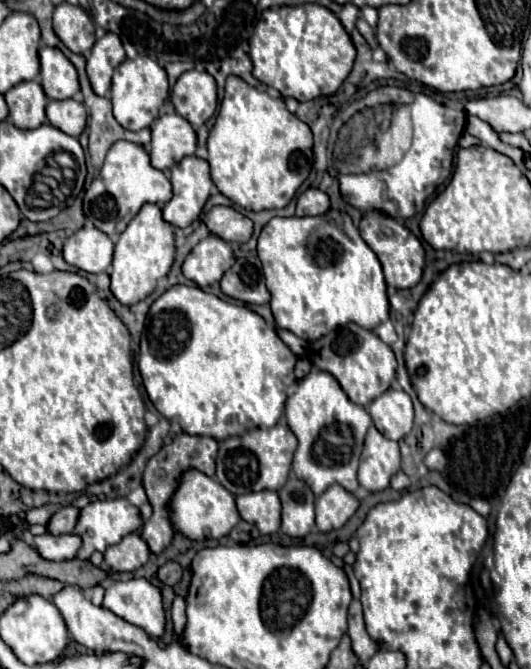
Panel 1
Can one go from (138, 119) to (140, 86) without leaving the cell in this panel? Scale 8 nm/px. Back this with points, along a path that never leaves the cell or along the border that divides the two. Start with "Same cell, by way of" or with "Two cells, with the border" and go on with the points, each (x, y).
Same cell, by way of (133, 91)

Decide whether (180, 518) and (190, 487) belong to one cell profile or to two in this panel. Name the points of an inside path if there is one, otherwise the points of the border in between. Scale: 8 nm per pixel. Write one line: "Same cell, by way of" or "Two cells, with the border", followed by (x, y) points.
Same cell, by way of (189, 503)

